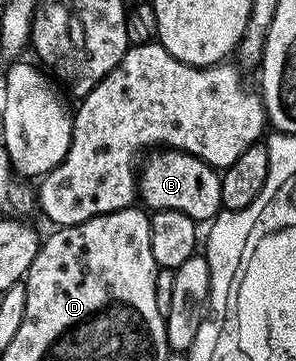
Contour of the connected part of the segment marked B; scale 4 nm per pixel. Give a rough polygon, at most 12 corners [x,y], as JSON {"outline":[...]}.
{"outline":[[152,150],[137,195],[152,212],[214,219],[220,172],[189,153]]}

